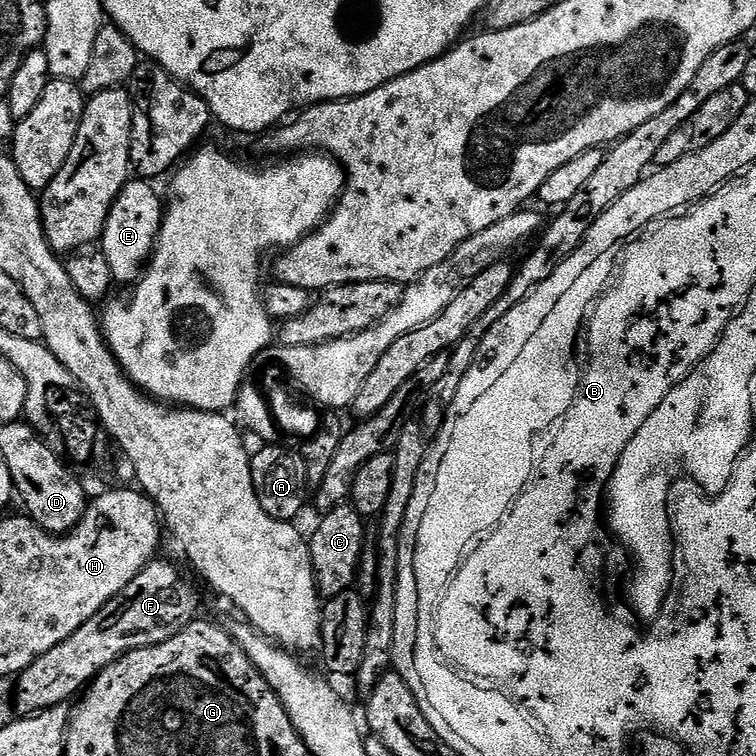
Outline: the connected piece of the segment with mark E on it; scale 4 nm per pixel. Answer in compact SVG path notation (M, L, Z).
M143 178L129 179L118 194L114 206L110 206L104 235L100 237L98 246L106 254L106 262L110 262L112 278L117 285L135 285L156 249L156 239L166 211L165 201L163 199L160 201L156 186L155 183Z

